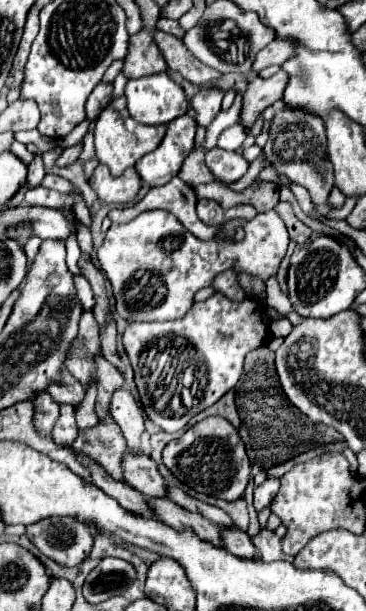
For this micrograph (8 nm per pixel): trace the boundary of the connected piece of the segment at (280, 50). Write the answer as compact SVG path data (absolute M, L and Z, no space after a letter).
M274 40L270 42L264 50L258 52L254 64L252 64L252 70L254 72L260 72L272 64L276 66L282 66L282 62L286 62L292 54L294 54L294 42L288 42L288 40Z

